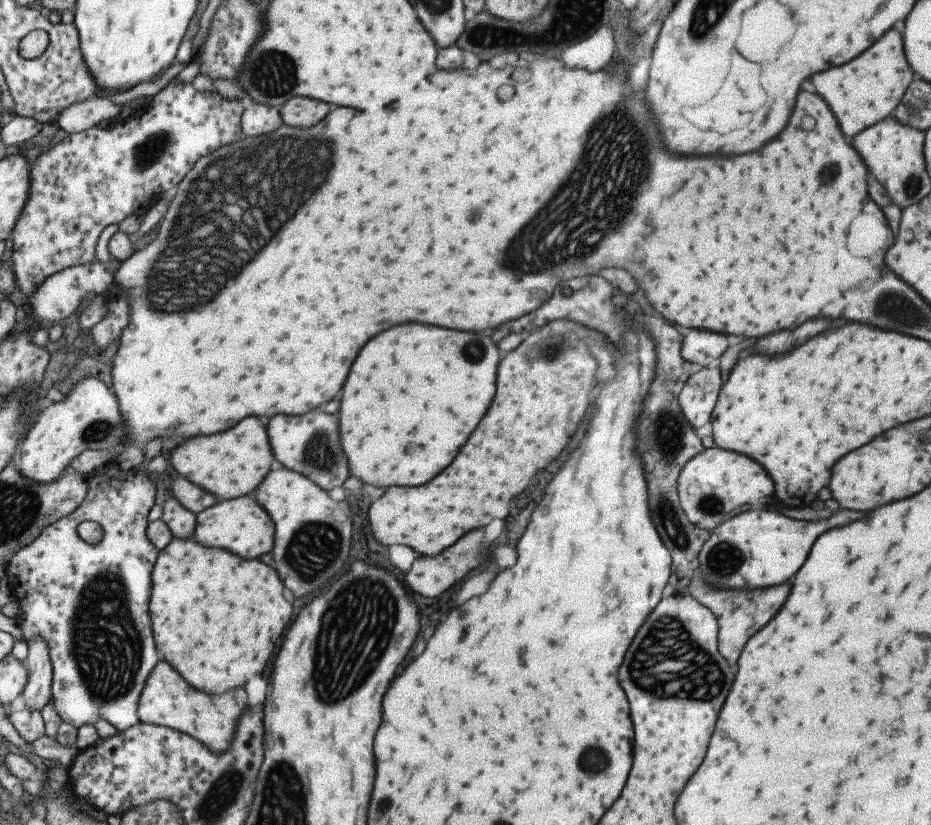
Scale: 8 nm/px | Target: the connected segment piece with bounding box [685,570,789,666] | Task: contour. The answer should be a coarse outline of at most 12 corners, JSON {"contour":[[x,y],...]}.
{"contour":[[694,570],[685,590],[712,612],[729,666],[775,616],[789,586],[713,591]]}

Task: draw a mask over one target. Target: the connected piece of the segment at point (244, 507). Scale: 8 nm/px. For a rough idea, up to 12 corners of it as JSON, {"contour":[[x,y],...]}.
{"contour":[[253,496],[217,500],[195,518],[200,546],[239,558],[271,550],[275,530]]}

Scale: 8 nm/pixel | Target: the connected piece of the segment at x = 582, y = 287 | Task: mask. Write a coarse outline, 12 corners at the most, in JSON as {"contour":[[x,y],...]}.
{"contour":[[601,276],[571,278],[541,308],[497,326],[497,342],[551,320],[593,326],[617,344],[623,294]]}

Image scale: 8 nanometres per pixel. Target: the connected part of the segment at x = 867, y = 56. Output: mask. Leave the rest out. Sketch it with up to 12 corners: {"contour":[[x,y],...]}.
{"contour":[[901,36],[811,76],[853,138],[893,112],[913,72]]}

